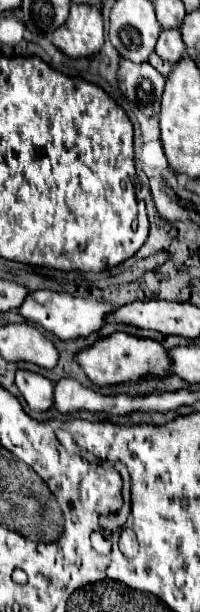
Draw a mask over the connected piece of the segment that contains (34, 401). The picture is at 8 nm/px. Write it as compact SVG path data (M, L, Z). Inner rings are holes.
M20 369L16 371L16 387L34 411L46 411L52 407L52 381L40 373Z

